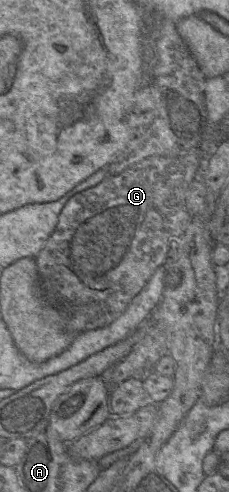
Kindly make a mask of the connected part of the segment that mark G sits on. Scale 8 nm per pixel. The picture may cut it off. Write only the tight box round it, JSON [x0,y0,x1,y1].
[35,148,206,334]

